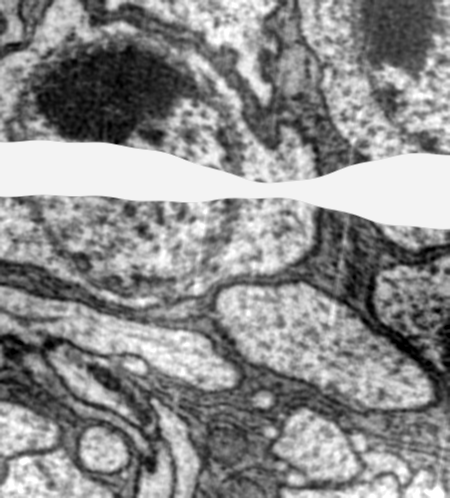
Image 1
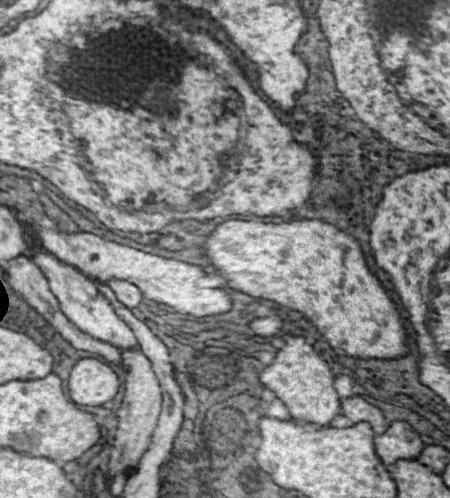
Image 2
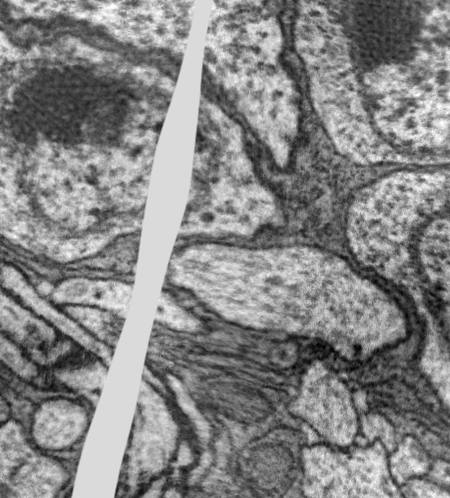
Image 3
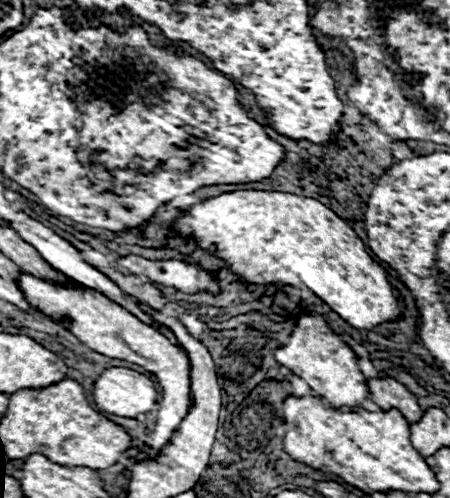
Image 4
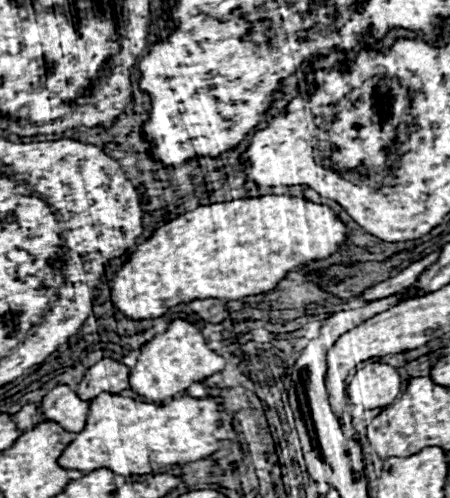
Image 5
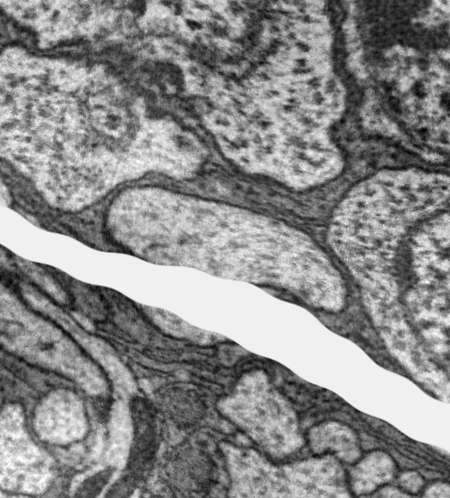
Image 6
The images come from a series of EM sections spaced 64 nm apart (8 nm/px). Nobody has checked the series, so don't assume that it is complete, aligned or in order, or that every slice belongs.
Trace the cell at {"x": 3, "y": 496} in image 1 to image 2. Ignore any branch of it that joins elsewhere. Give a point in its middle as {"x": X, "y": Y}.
{"x": 31, "y": 415}

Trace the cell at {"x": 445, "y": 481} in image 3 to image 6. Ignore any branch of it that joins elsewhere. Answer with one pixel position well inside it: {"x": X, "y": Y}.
{"x": 410, "y": 481}

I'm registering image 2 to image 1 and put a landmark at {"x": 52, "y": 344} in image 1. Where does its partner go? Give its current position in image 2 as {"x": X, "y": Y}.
{"x": 61, "y": 276}

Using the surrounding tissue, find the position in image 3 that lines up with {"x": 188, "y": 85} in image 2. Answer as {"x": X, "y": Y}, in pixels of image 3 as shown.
{"x": 136, "y": 107}

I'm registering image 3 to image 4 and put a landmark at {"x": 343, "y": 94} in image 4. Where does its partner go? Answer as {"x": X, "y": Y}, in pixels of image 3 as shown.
{"x": 319, "y": 127}

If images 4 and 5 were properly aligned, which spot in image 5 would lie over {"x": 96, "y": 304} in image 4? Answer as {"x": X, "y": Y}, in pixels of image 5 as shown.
{"x": 410, "y": 312}

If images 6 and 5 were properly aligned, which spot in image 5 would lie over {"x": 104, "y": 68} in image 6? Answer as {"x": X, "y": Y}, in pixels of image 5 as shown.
{"x": 374, "y": 72}

